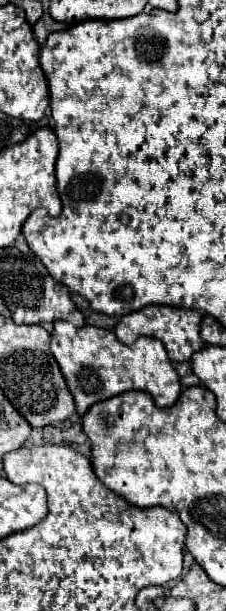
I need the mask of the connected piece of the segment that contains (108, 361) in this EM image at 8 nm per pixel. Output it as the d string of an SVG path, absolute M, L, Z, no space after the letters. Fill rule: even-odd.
M55 321L51 335L51 353L57 359L61 373L67 379L69 391L75 397L79 417L93 403L133 389L149 393L159 407L171 407L181 393L179 375L167 357L165 345L155 337L139 337L129 347L119 343L113 331L91 325L75 327L67 321Z

